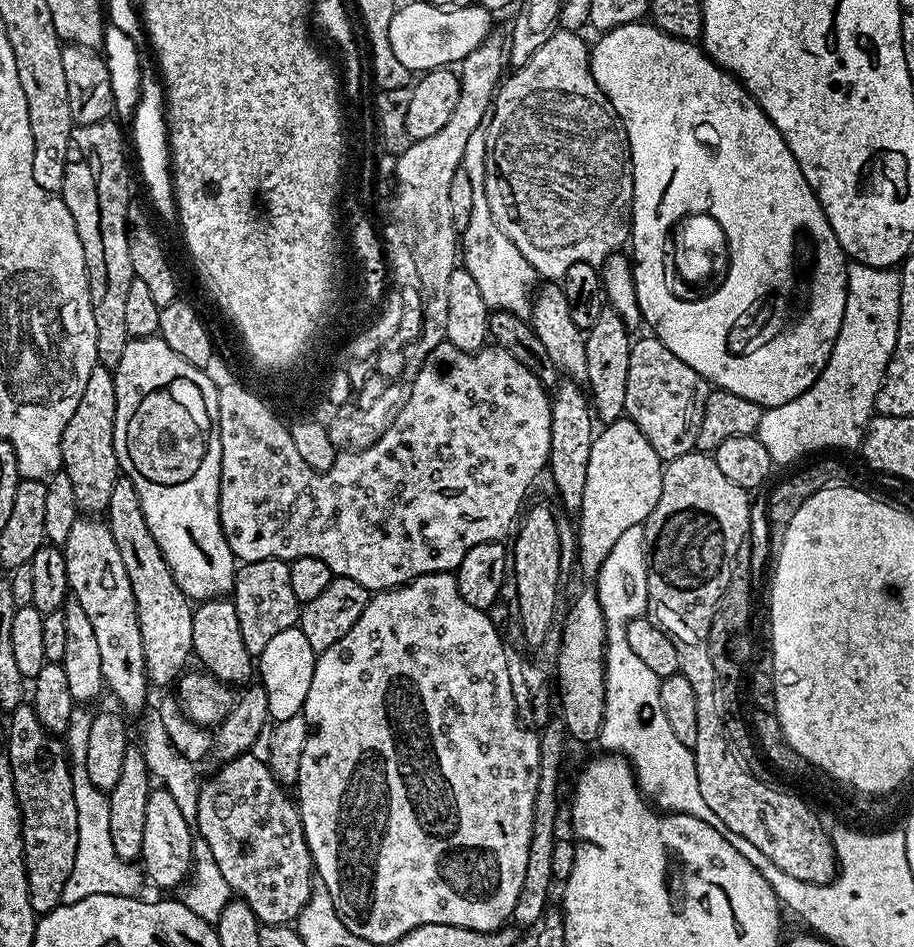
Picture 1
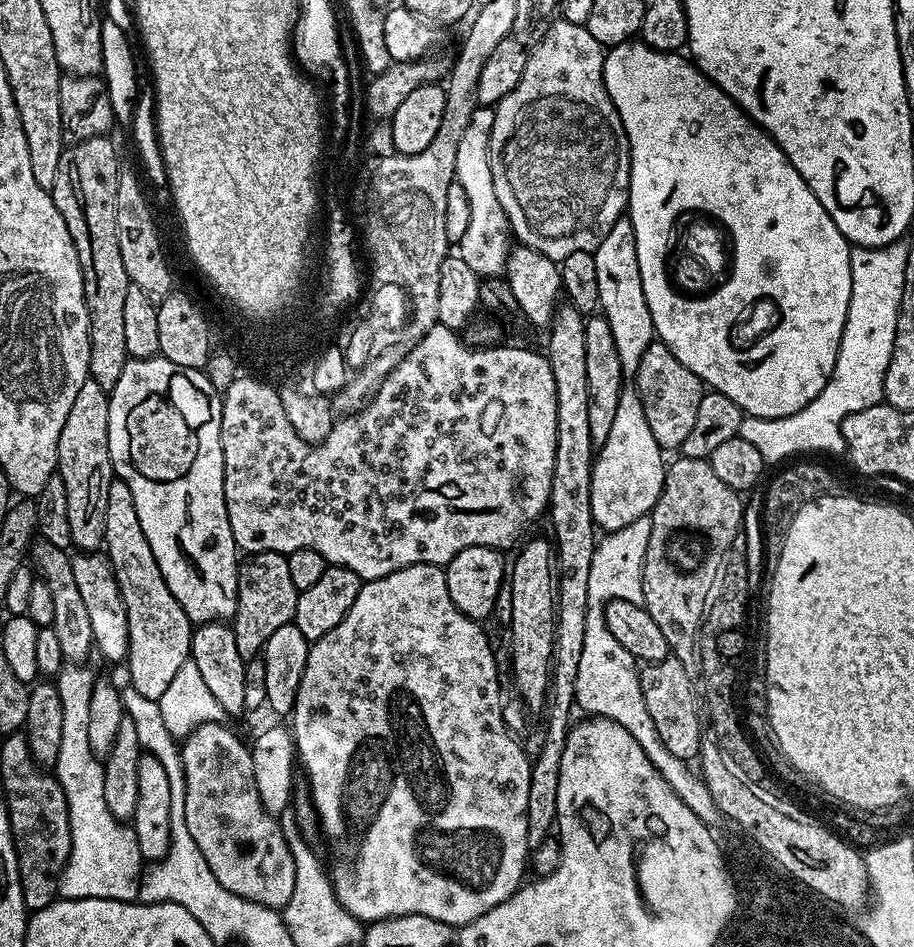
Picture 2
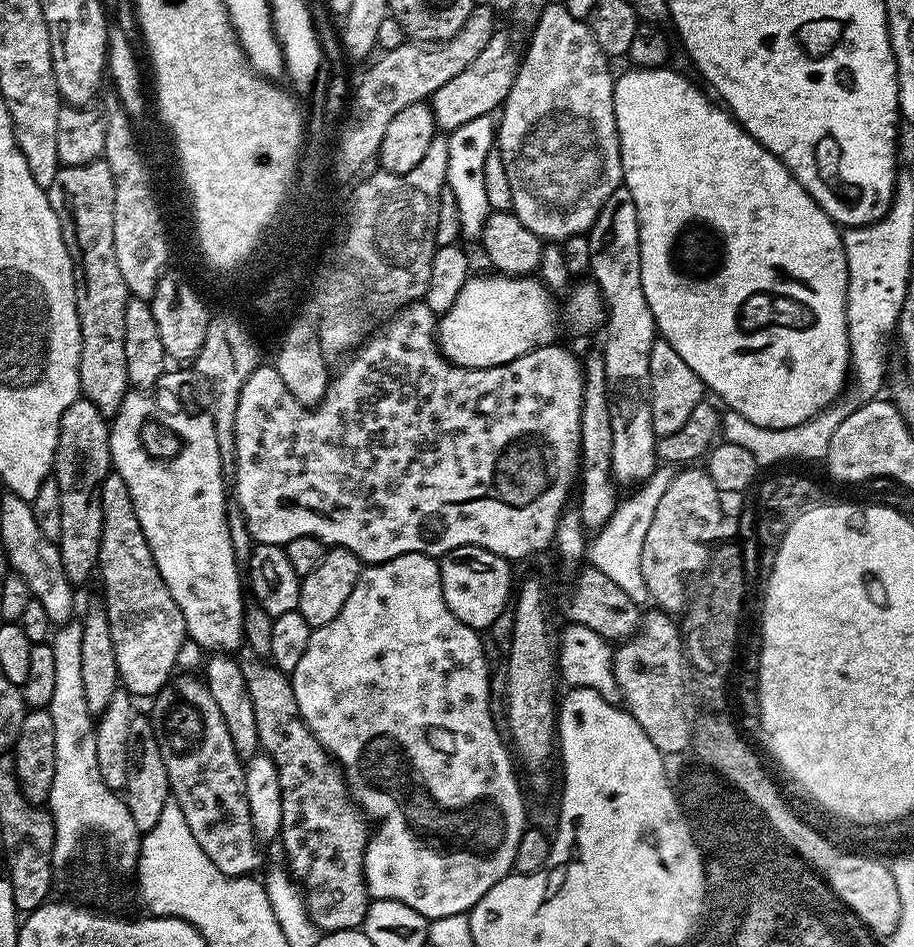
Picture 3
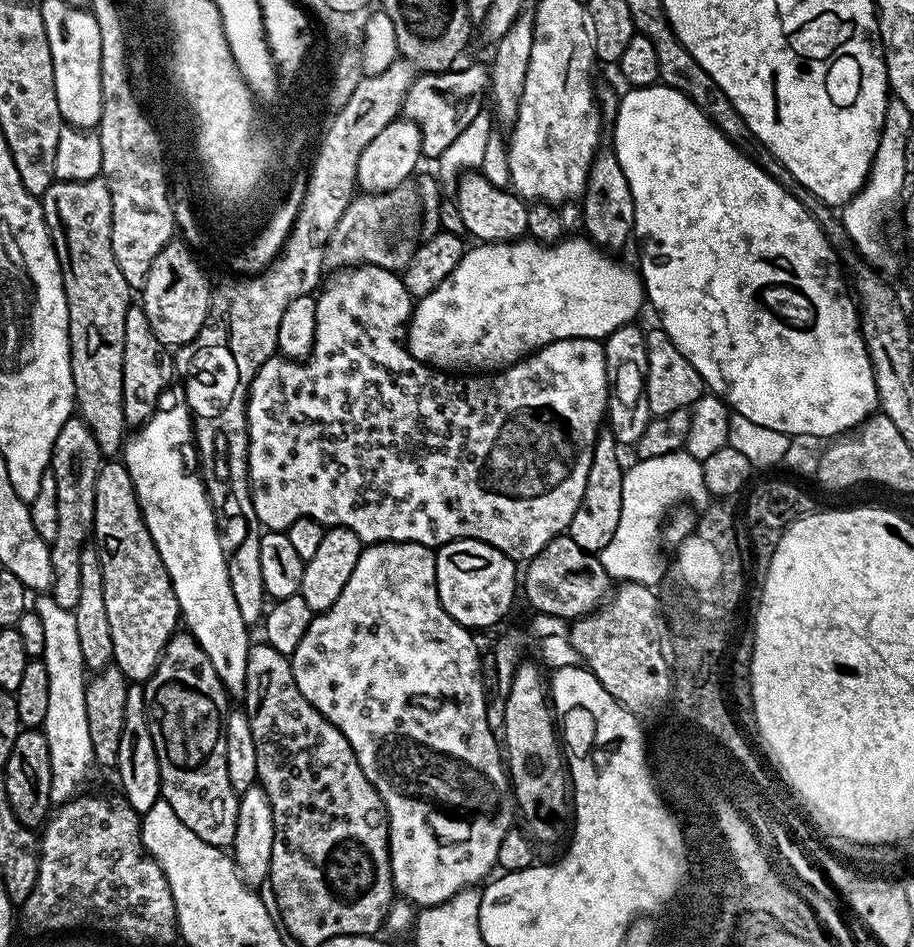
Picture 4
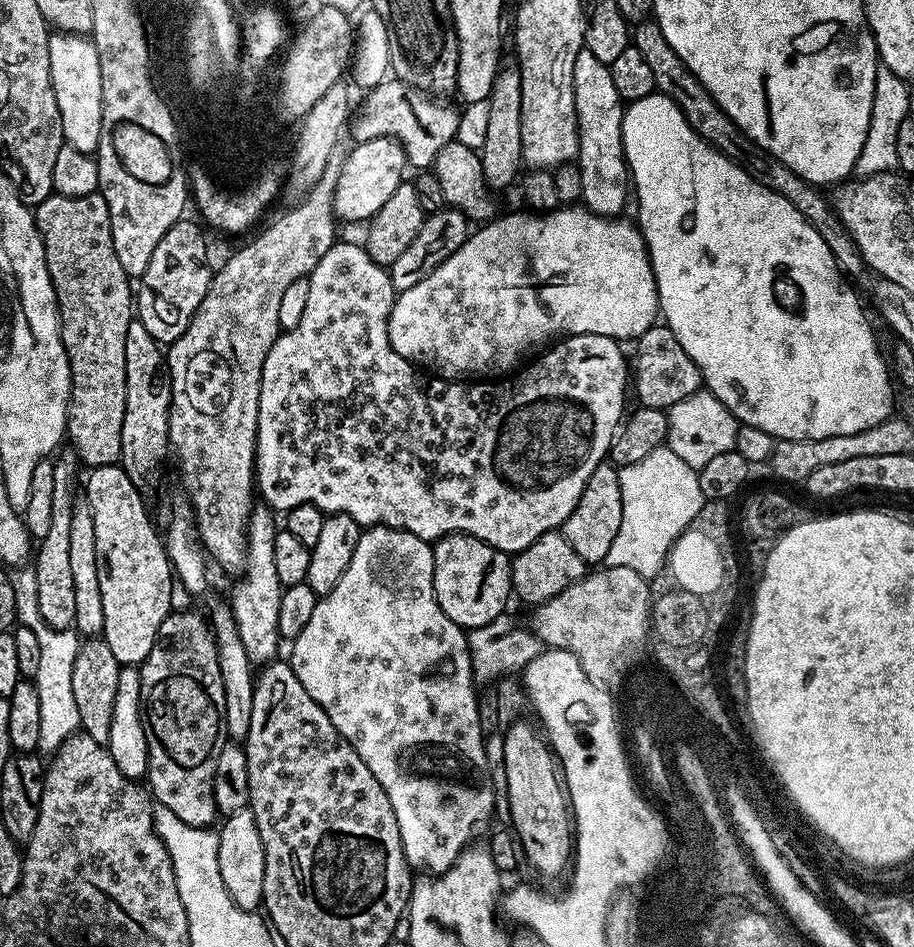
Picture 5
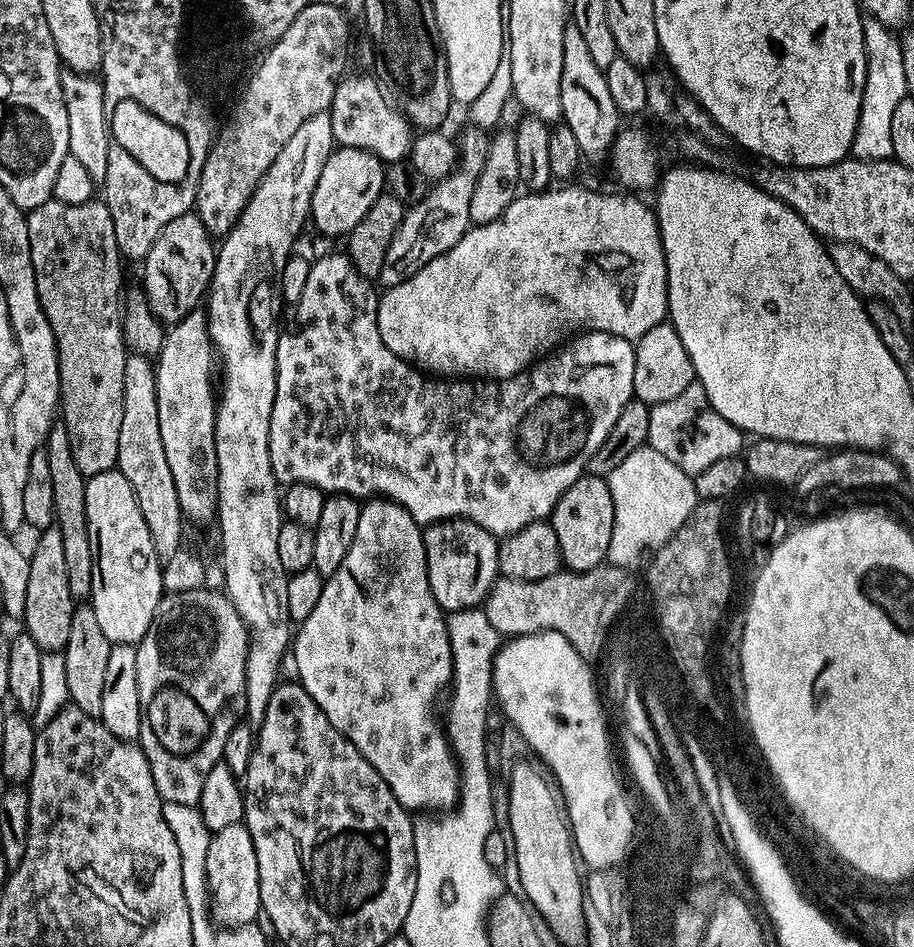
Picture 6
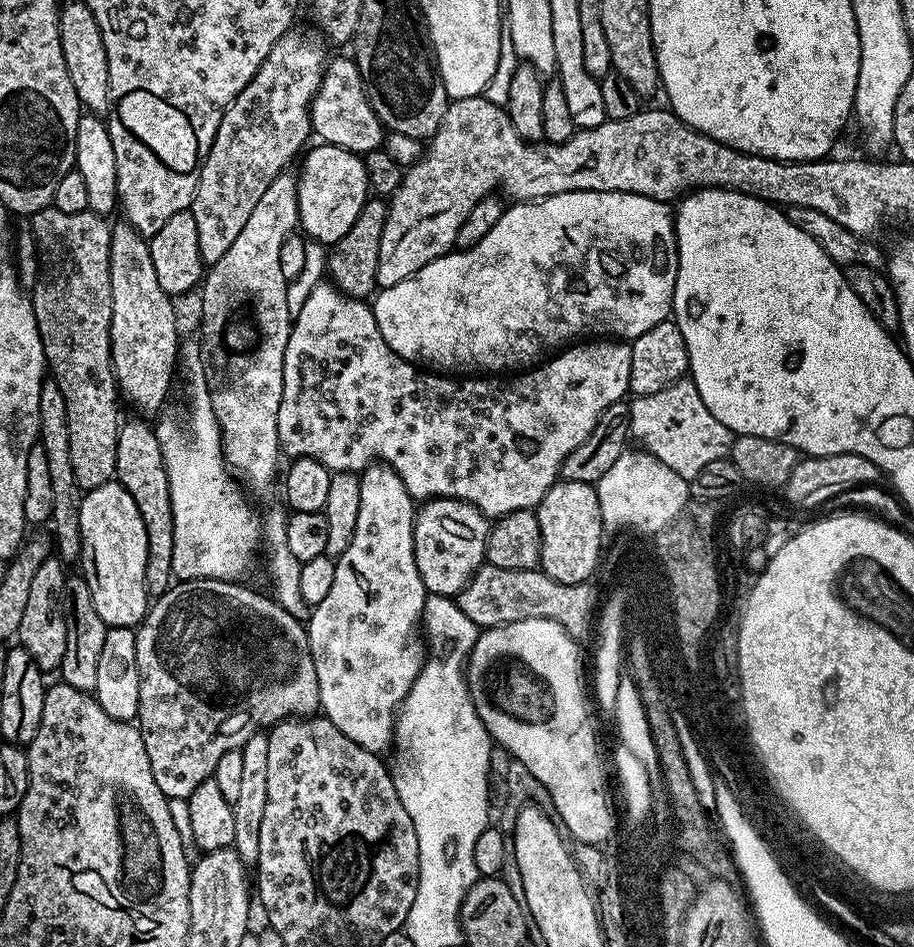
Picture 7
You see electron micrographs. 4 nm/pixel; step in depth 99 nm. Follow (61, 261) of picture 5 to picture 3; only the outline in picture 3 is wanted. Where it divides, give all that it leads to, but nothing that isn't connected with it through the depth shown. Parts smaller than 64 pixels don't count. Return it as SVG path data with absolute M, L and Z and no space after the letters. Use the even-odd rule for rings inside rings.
M104 159L95 160L86 166L61 167L58 174L54 174L54 182L47 188L48 201L54 206L54 214L58 214L58 222L62 226L62 238L66 242L68 252L72 255L72 268L76 271L76 305L78 306L78 318L82 330L82 354L80 355L80 391L83 399L94 402L98 410L105 418L111 418L118 414L122 406L124 396L130 391L128 371L126 370L126 302L130 299L126 282L122 282L122 270L118 270L118 258L114 258L114 174L110 174L110 166Z

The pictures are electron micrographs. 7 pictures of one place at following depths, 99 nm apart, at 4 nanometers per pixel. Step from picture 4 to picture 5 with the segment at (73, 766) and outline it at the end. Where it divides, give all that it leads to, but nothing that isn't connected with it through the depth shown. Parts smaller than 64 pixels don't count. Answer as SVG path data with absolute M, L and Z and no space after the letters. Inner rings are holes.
M17 567L11 573L11 582L16 601L16 624L21 628L34 630L35 636L38 637L38 670L34 683L42 713L39 751L55 754L62 742L66 742L66 738L73 736L80 728L78 706L74 703L74 658L78 658L82 640L72 628L55 628L46 622L46 618L42 618L38 607L37 574L33 567Z

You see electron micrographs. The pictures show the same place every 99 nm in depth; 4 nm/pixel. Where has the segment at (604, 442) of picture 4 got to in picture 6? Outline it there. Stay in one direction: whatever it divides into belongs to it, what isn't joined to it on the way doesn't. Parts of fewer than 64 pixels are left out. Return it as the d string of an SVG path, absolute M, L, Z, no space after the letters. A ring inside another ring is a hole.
M585 474L562 494L558 506L554 506L550 522L554 526L554 534L558 534L558 546L563 567L569 572L589 572L599 568L608 558L610 534L614 530L614 498L610 498L610 486L603 476Z

